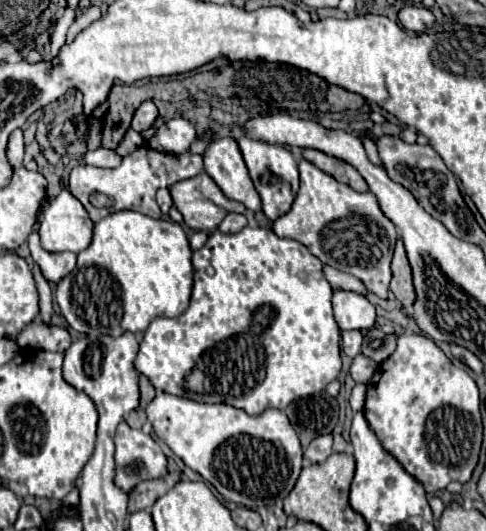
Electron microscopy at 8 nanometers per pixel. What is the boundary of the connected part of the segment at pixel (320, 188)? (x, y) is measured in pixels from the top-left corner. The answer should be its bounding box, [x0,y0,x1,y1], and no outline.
[273,159,397,299]

